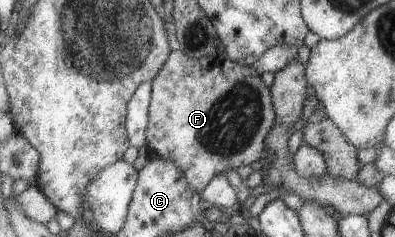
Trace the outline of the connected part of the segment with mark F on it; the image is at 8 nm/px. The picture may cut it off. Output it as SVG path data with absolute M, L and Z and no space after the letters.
M172 47L150 84L146 149L153 156L174 163L187 185L198 195L214 175L250 165L261 158L263 138L273 123L274 109L270 88L261 81L260 74L253 66L239 65L227 57L220 57L210 68L204 68L199 66L198 60Z

